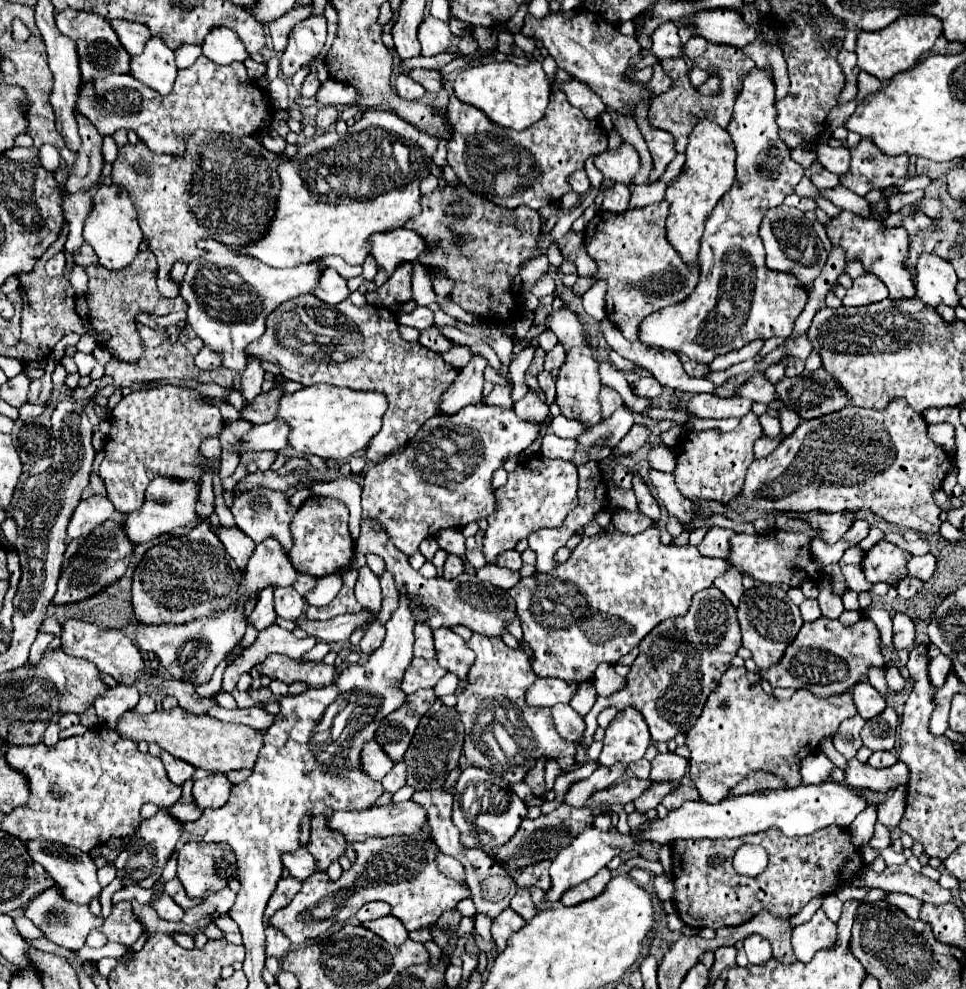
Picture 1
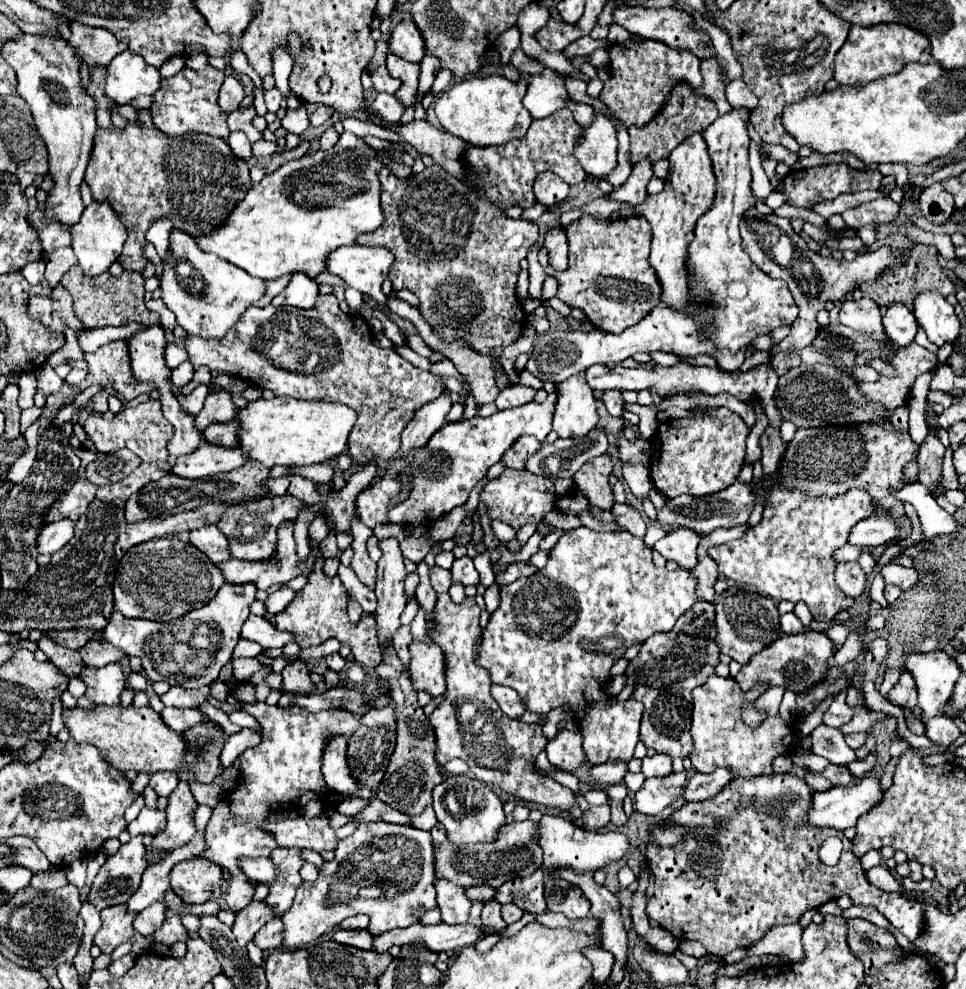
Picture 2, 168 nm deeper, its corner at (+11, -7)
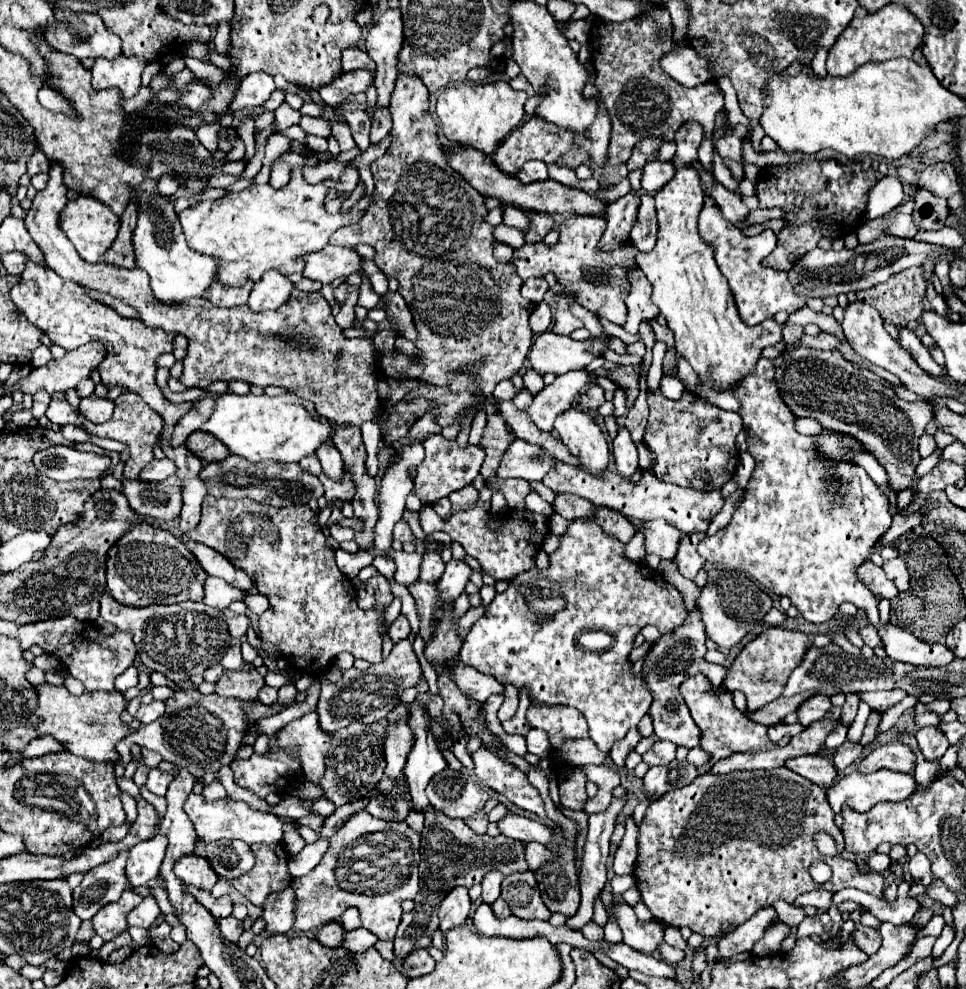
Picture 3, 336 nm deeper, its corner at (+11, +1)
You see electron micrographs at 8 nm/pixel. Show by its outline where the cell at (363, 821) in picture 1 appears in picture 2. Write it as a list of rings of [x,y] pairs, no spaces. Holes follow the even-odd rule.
[[[286,818],[280,822],[270,822],[264,824],[268,832],[276,836],[278,846],[282,848],[310,848],[316,852],[324,850],[336,850],[336,844],[340,842],[336,838],[336,830],[330,826],[328,818]]]

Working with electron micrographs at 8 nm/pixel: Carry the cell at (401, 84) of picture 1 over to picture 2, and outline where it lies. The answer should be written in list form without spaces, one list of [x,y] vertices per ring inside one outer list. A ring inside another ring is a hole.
[[[378,94],[370,104],[370,112],[378,114],[384,122],[398,122],[404,112],[404,104],[400,104],[394,94]]]

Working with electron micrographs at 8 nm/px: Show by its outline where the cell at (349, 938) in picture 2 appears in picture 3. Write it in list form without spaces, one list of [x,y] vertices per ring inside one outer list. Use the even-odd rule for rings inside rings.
[[[332,922],[316,932],[316,940],[320,944],[326,944],[328,948],[336,948],[338,944],[342,944],[342,932],[344,932],[344,928],[338,922]]]

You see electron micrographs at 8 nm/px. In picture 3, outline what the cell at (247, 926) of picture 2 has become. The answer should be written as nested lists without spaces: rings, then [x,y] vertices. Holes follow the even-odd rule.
[[[234,916],[218,919],[218,928],[220,928],[220,932],[222,932],[222,940],[224,940],[226,944],[230,944],[230,942],[238,942],[240,934],[244,932],[242,922],[236,920]]]

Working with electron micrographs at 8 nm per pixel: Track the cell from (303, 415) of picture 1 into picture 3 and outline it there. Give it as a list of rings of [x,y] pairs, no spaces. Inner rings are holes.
[[[226,392],[216,398],[216,406],[208,422],[202,424],[202,432],[216,436],[230,454],[242,456],[250,462],[274,460],[274,462],[298,462],[300,458],[316,452],[332,436],[332,426],[322,424],[310,416],[312,402],[296,400],[292,394],[280,396],[238,396]]]

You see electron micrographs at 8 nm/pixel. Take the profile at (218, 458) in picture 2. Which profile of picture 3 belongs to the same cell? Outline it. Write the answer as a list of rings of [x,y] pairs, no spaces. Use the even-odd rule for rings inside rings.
[[[162,458],[162,460],[152,460],[146,464],[144,472],[140,474],[140,480],[144,482],[162,482],[166,480],[168,476],[172,476],[176,472],[176,464],[168,458]]]

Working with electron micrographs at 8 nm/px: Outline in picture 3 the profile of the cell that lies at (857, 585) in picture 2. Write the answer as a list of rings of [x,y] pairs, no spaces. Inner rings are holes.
[[[870,560],[864,562],[860,568],[858,568],[858,578],[868,586],[868,590],[872,590],[874,594],[882,594],[884,598],[894,598],[898,594],[896,586],[886,578],[884,570],[874,566]]]

